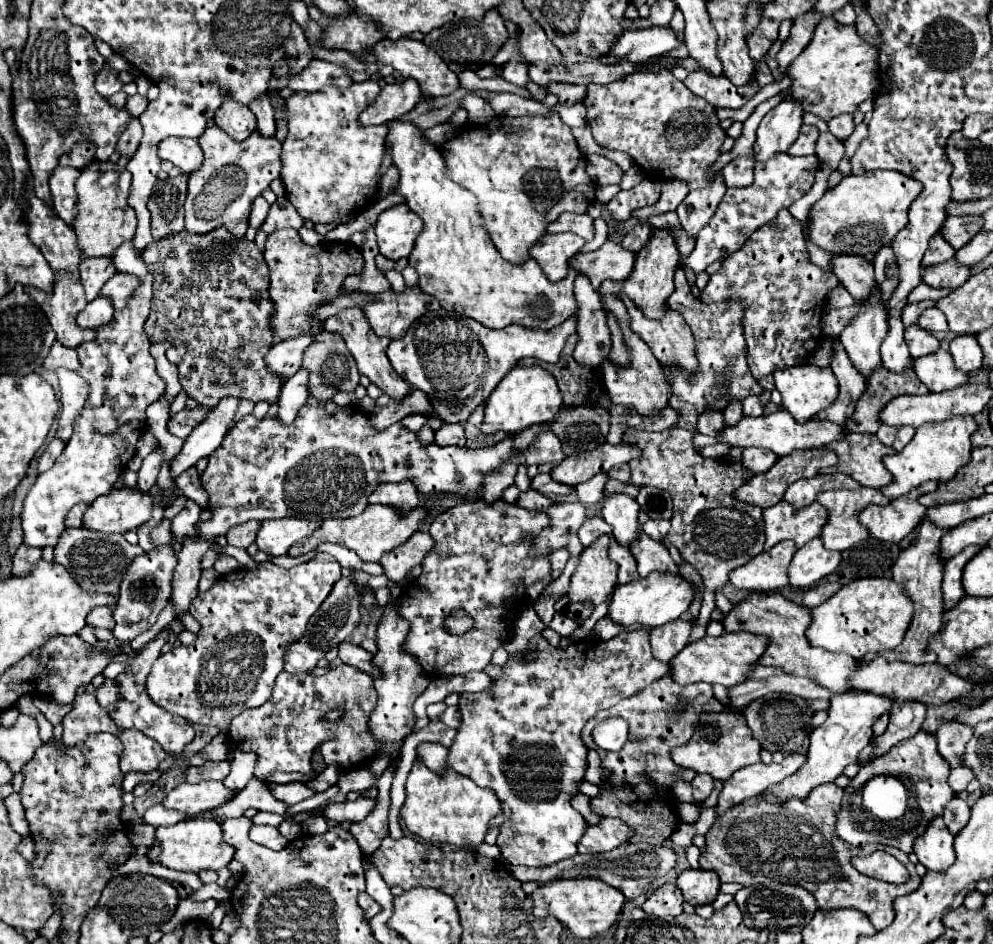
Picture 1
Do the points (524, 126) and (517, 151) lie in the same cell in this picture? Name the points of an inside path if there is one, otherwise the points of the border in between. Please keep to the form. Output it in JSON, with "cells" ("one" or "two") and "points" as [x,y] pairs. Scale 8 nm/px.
{"cells":"one","points":[[523,139]]}

